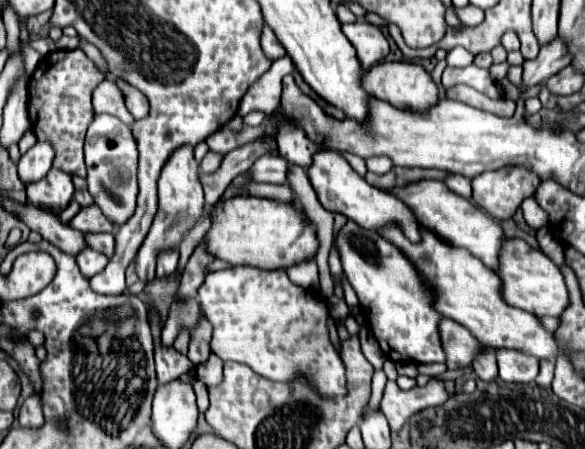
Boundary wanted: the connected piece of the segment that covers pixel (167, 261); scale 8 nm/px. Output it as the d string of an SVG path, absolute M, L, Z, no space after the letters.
M177 248L163 250L161 254L157 254L157 278L173 274L177 268L177 262L179 262L179 250Z

